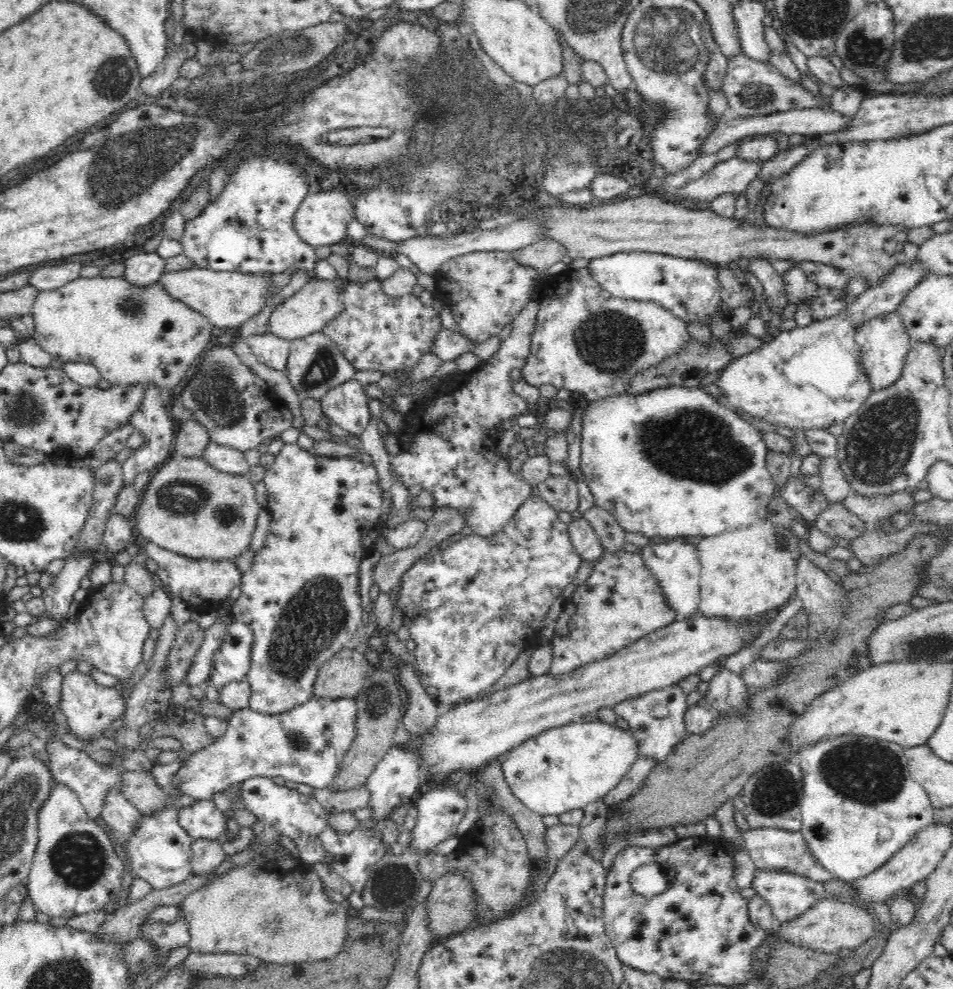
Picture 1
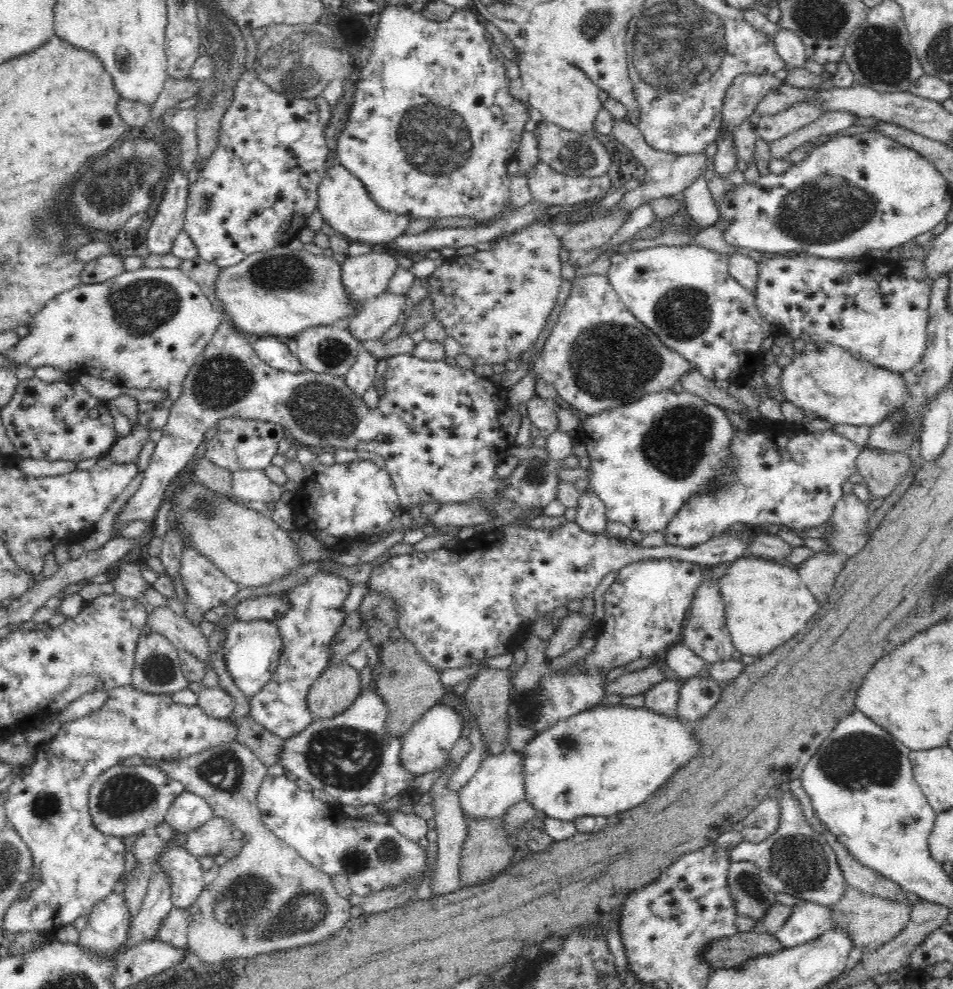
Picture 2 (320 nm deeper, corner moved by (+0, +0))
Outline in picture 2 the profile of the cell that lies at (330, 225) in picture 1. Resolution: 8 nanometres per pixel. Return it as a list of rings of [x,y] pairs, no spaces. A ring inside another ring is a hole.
[[[339,162],[327,169],[317,193],[318,209],[322,213],[323,220],[334,228],[336,234],[350,241],[366,244],[390,242],[397,236],[402,236],[412,221],[412,217],[408,215],[382,211],[370,197],[364,183]]]

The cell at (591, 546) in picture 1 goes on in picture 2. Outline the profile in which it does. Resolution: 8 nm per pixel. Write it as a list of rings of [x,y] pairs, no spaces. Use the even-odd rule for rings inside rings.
[[[588,486],[586,491],[580,493],[575,517],[576,523],[586,532],[594,533],[595,535],[607,534],[606,507],[602,504],[598,495],[590,489],[590,486]]]

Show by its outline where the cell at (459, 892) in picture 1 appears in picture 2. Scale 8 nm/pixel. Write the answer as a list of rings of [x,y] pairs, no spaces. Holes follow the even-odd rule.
[[[467,818],[468,833],[462,848],[460,870],[461,887],[470,887],[491,880],[498,876],[508,865],[515,862],[515,856],[518,854],[517,848],[508,841],[506,833],[502,831],[502,818],[484,819]]]

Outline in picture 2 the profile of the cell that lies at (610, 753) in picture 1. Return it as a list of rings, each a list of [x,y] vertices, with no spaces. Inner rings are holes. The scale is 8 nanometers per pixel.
[[[596,705],[570,718],[559,720],[535,736],[522,752],[524,763],[524,798],[549,818],[576,821],[584,816],[610,816],[637,808],[666,784],[666,780],[688,764],[700,752],[694,732],[686,729],[679,717],[668,717],[648,707],[633,708]]]

